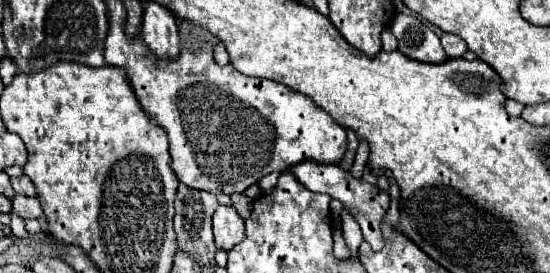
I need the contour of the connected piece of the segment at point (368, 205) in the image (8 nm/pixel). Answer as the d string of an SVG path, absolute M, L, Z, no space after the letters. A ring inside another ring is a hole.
M297 163L295 167L291 167L291 171L295 171L295 175L299 175L299 181L313 193L325 193L333 199L339 199L343 203L343 207L355 217L355 221L361 225L363 239L372 247L373 251L380 251L385 241L382 237L380 225L385 217L385 213L389 211L389 195L385 191L381 191L377 185L369 185L363 179L355 179L351 175L351 171L345 171L341 167L331 167L331 165L323 165L323 163Z

